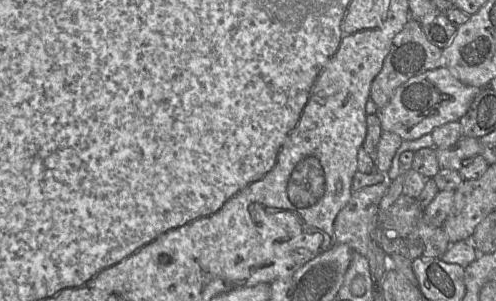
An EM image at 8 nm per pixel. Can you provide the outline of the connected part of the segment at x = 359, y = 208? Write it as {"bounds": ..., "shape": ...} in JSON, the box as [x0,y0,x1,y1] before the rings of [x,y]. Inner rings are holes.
{"bounds":[334,183,388,257],"shape":[[[378,183],[353,191],[351,199],[340,210],[334,221],[334,234],[337,243],[348,245],[353,252],[367,257],[373,229],[378,228],[379,203],[388,189],[388,183]]]}

